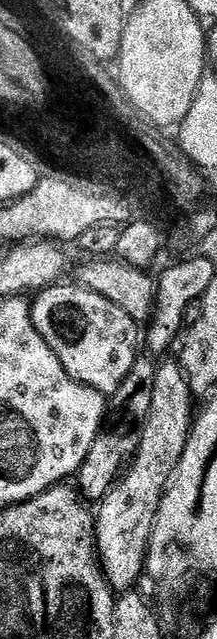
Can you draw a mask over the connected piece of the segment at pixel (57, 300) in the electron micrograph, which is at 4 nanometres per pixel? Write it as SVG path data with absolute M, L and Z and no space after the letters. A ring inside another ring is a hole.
M83 285L60 286L46 287L31 300L32 323L70 378L111 397L118 385L126 381L126 373L130 373L136 364L138 324L116 303Z

